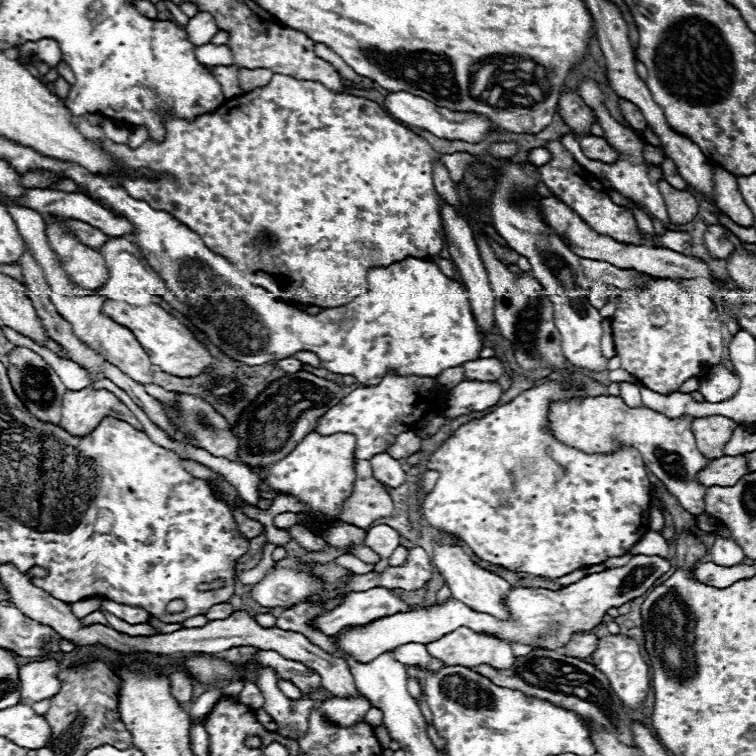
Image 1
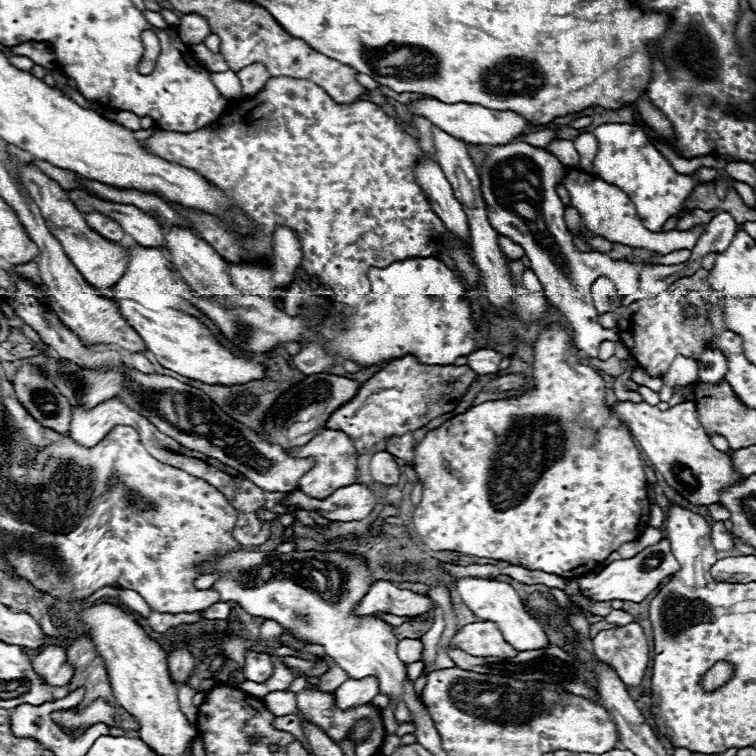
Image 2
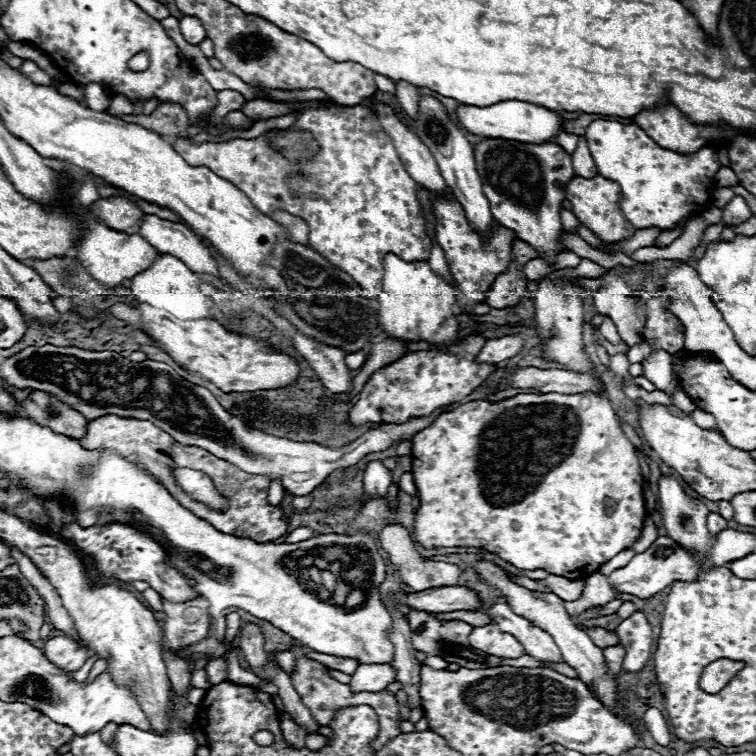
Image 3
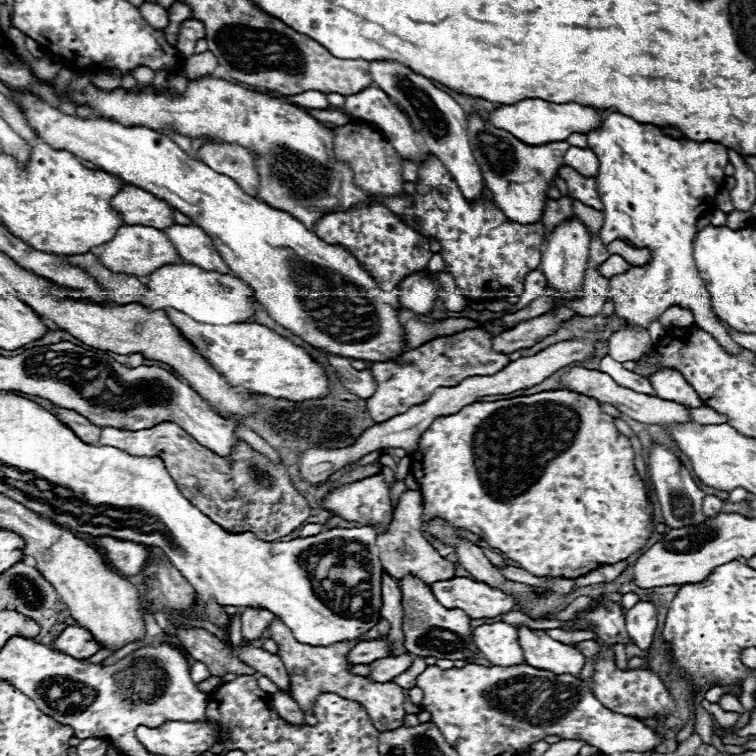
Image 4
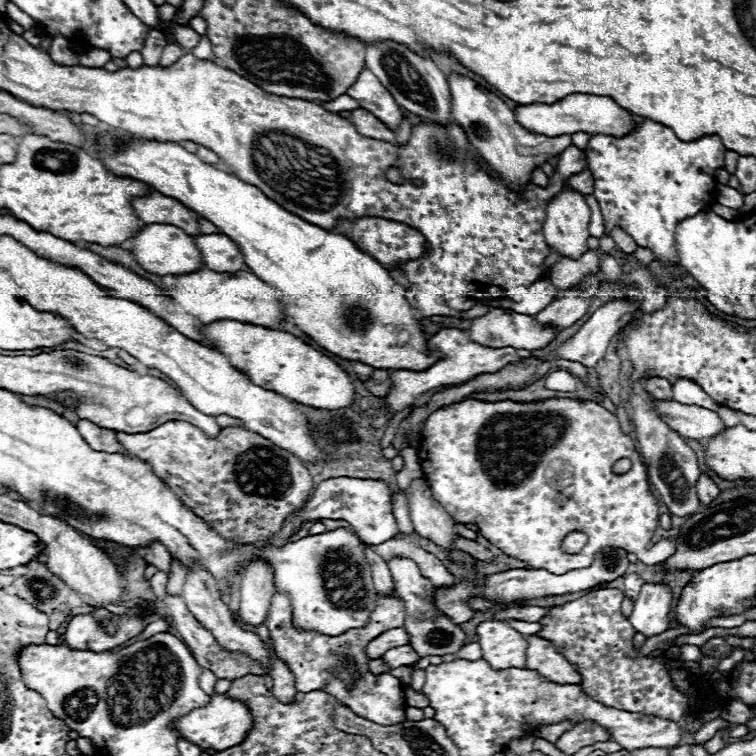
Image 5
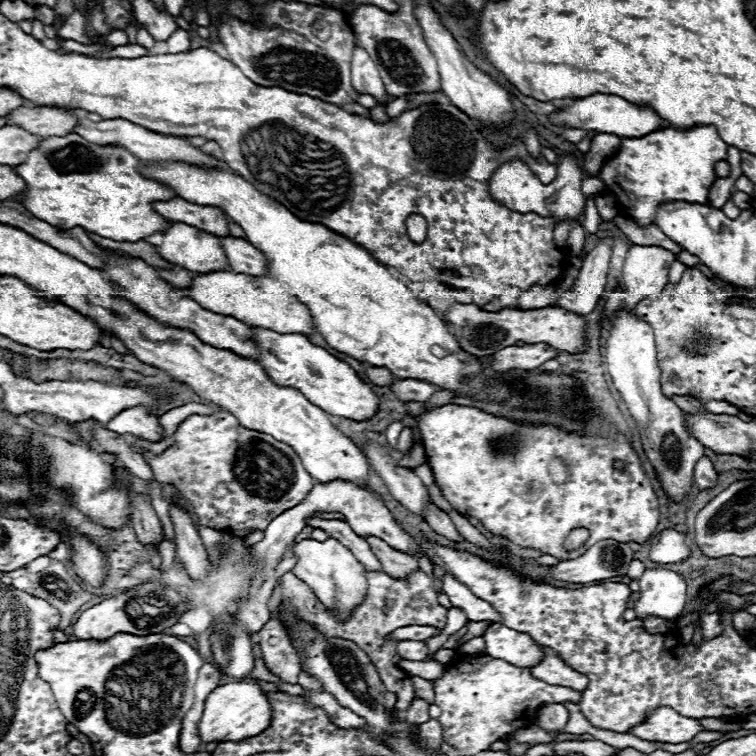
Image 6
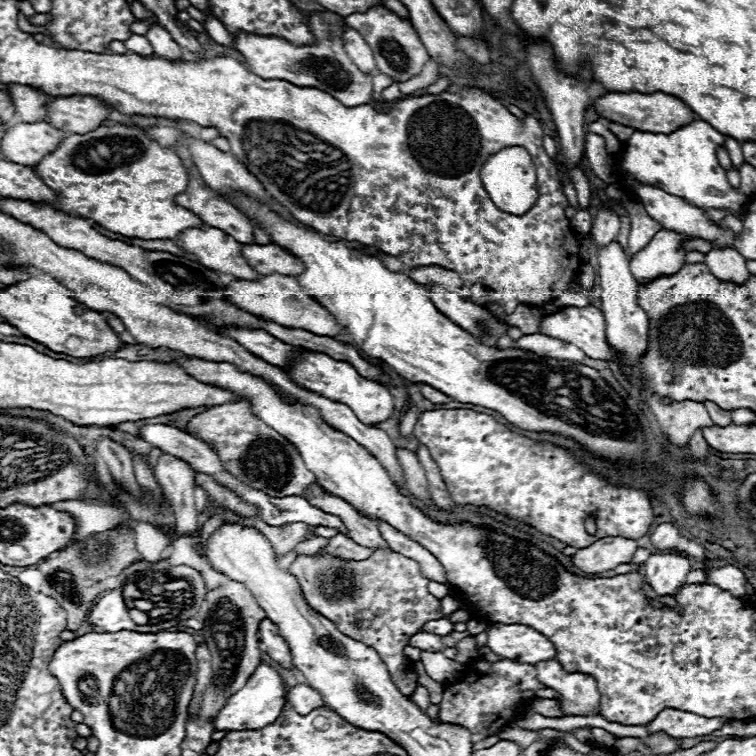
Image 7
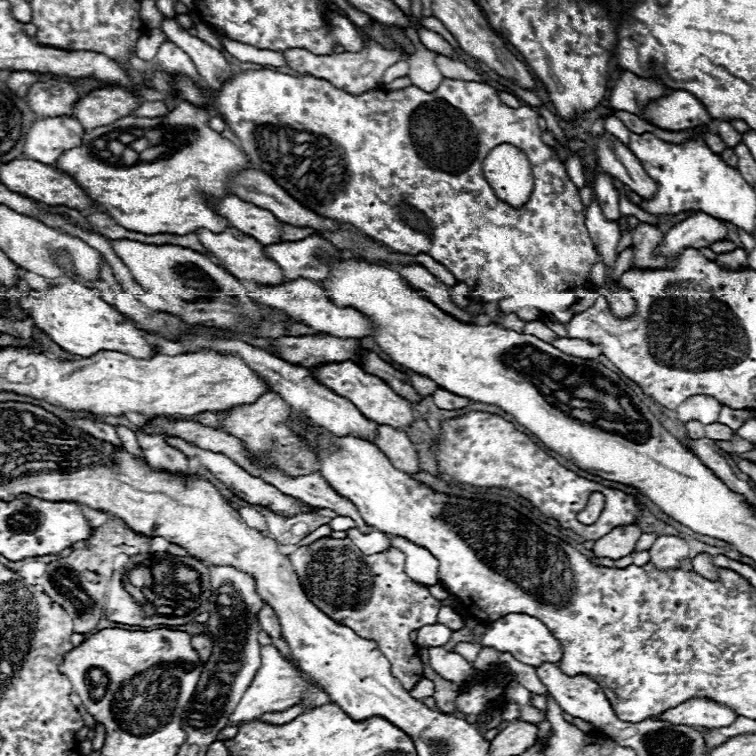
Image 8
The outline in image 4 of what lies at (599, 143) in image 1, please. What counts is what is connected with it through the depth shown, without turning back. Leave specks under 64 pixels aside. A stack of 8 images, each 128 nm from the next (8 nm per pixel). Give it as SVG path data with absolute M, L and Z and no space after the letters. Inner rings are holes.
M570 146L570 150L564 154L564 164L582 176L596 176L598 174L598 158L590 148Z

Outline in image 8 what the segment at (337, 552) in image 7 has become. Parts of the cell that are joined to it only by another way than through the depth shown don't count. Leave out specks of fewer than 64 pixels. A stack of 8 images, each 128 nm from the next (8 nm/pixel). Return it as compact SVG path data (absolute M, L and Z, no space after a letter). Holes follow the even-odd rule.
M350 528L346 532L346 538L352 540L354 546L358 546L358 550L362 550L364 554L376 554L376 552L382 552L390 546L390 540L386 538L386 534L374 530L370 534L362 534L360 530L356 528Z

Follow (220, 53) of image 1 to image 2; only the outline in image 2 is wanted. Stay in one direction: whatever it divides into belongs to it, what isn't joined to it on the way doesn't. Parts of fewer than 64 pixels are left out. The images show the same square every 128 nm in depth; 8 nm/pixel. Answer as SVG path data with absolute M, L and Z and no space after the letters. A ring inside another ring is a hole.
M204 44L192 46L192 52L194 52L194 58L196 58L206 70L210 70L210 72L226 72L226 70L230 70L228 64L226 64L226 60L224 60L224 56L210 52Z

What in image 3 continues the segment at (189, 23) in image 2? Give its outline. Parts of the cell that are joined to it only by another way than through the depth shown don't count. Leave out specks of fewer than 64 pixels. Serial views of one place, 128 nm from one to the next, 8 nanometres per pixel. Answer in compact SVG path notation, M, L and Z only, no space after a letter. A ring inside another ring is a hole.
M184 16L180 20L180 34L188 44L200 44L206 38L206 30L202 22L194 16Z

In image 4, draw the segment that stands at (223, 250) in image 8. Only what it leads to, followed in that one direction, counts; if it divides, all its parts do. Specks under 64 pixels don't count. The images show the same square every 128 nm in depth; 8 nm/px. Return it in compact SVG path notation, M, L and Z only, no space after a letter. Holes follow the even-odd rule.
M120 226L110 242L96 248L96 256L108 270L116 274L124 272L124 274L134 274L134 276L146 276L164 264L184 262L174 250L174 246L170 244L170 240L166 238L166 234L152 226Z

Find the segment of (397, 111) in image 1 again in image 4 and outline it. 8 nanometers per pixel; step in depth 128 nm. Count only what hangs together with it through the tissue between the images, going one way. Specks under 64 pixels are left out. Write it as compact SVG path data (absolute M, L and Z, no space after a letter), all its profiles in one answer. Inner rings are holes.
M528 98L528 100L520 100L516 104L500 106L500 108L492 110L486 118L488 118L488 122L492 122L492 126L496 126L500 130L508 130L512 136L516 136L522 142L528 142L532 146L538 146L544 142L562 142L574 132L588 134L590 130L594 130L602 124L600 112L590 106L552 104L552 102L538 100L538 98Z

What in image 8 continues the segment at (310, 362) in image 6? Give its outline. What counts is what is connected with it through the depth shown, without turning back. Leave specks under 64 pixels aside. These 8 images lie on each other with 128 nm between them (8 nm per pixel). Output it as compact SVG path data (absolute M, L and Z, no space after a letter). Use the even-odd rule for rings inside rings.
M346 360L346 362L324 362L318 368L314 368L314 380L322 386L330 388L332 392L340 394L342 398L348 398L368 420L376 424L388 424L392 428L404 428L414 420L414 406L412 402L398 396L382 378L366 374L358 364Z

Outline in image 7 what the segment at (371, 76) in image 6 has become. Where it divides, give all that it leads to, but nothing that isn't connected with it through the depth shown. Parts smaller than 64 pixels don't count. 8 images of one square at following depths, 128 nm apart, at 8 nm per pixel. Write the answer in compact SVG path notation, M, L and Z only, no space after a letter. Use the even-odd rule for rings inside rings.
M352 28L344 30L344 48L346 48L346 54L352 58L352 62L356 62L360 70L364 70L364 74L372 74L372 76L378 74L372 50L356 30Z

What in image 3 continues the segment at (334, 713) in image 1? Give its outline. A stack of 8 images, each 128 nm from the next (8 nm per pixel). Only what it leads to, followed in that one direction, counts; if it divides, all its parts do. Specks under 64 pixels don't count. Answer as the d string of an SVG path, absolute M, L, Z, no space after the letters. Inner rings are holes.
M370 664L370 666L360 666L354 674L348 686L352 686L352 692L380 692L384 690L390 682L394 682L396 670L388 664Z

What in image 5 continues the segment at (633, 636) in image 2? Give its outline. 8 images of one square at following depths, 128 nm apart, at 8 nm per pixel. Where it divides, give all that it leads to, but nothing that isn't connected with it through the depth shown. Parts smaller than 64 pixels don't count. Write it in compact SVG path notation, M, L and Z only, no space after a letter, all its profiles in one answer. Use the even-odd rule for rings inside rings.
M644 584L640 594L638 594L638 600L634 602L634 608L632 608L632 614L628 618L628 622L632 624L632 628L636 632L642 632L646 638L652 638L656 634L662 634L666 628L668 628L668 616L670 616L670 606L672 606L672 592L666 584Z

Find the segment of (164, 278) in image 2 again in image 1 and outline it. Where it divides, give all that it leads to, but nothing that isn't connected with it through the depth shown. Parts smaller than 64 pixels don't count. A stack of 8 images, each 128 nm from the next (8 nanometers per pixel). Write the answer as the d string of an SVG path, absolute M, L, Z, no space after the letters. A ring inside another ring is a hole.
M110 238L98 250L108 266L108 282L104 286L100 286L94 294L100 294L102 298L116 300L116 302L122 300L122 302L130 302L130 304L138 304L138 306L156 304L156 306L162 306L164 310L172 310L164 300L164 294L166 294L164 282L160 280L160 276L154 270L150 270L146 266L144 256L132 242L128 242L126 238Z

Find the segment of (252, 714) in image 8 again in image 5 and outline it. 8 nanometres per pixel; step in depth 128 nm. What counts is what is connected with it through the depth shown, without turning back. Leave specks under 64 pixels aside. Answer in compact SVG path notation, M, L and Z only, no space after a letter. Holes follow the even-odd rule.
M218 694L204 708L196 708L190 714L180 716L176 722L172 722L172 728L180 734L180 738L188 742L196 742L196 746L200 746L202 750L206 748L226 750L226 748L238 746L244 740L246 732L252 728L252 718L248 708L242 702L234 702L224 694Z

